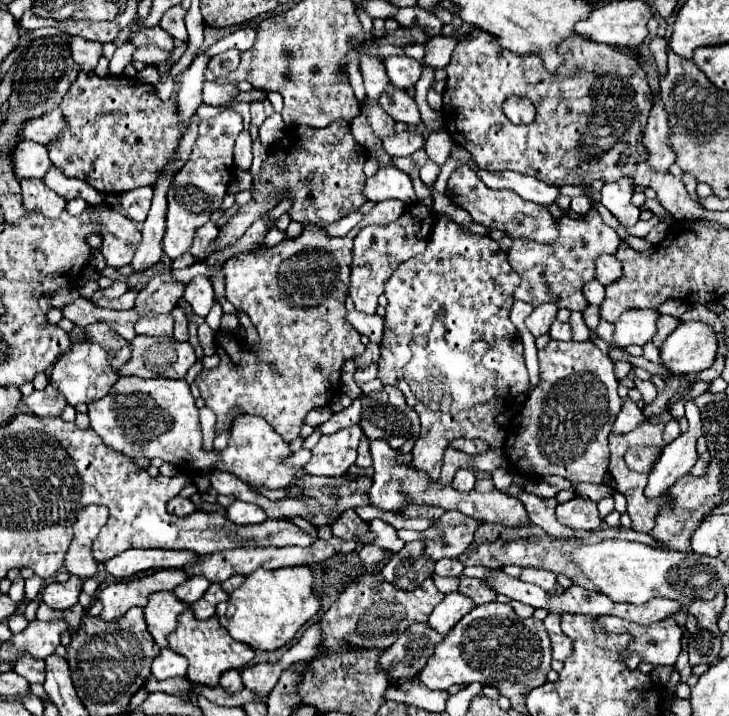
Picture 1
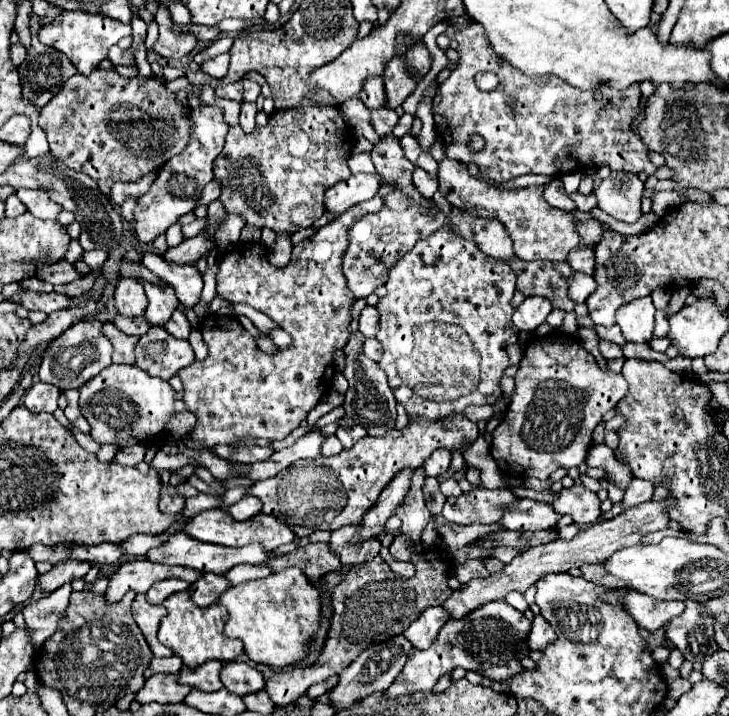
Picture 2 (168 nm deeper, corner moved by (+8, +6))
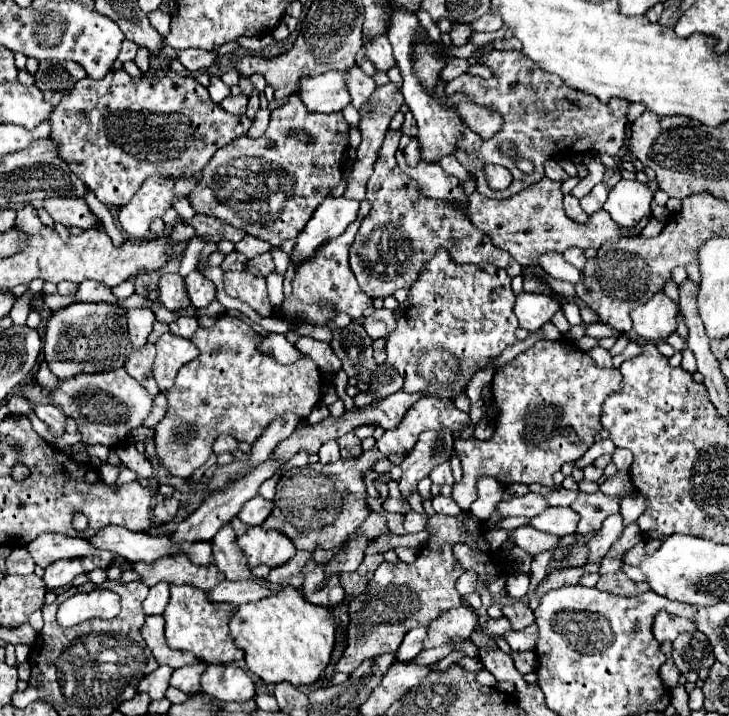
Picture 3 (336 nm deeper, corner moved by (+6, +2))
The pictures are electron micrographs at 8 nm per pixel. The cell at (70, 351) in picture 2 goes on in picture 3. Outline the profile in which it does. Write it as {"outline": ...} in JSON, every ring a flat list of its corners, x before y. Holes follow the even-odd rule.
{"outline":[[75,301,69,307,53,311,45,321,43,355,51,371,59,379,79,373,99,373,109,365,111,369,123,367,133,347,127,335,127,309,113,303,83,303]]}

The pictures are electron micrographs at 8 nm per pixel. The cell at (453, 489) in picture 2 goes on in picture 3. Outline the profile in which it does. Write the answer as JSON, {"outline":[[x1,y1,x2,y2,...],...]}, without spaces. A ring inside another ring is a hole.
{"outline":[[443,495,433,497,433,509,435,509,435,513,443,513,443,515,459,515,461,513,457,503,451,497,443,497]]}

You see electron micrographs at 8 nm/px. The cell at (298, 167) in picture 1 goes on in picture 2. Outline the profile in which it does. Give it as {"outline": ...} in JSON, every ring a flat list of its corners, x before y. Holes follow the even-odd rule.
{"outline":[[315,105,315,107,295,107,287,111,275,111,265,127,255,127,253,133,243,133,243,129,229,127,225,147,215,159,215,179,221,181,221,201,227,213,243,215,249,225,269,227,275,233,281,231,301,231,311,227,325,211,325,191,339,181,351,177,347,159,353,147,353,133,343,121,337,107]]}

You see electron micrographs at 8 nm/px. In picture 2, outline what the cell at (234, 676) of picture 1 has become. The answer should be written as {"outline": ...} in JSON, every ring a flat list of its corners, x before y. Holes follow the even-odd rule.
{"outline":[[207,661,205,667,197,667,195,671,183,667,179,681,193,685,193,687,199,687,201,691,217,691,219,687,223,687,223,683,219,679,221,667,223,667,221,661]]}

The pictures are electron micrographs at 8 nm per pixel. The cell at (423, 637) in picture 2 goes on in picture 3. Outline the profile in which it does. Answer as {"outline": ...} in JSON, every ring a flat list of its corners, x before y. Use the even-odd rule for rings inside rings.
{"outline":[[415,627,415,629,411,629,411,631,405,635,401,647,397,649,397,659,399,659,399,661,411,661,411,659,415,659,415,657,419,655,419,651,423,649,423,639,425,639,425,637,427,637,427,629,425,629,425,627]]}

